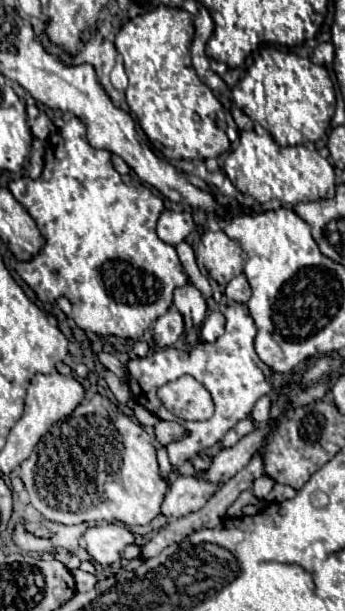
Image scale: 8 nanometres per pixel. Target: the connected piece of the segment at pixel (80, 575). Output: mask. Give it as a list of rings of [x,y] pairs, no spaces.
[[[75,569],[71,573],[75,580],[75,587],[78,592],[88,592],[88,589],[94,587],[94,583],[96,583],[96,577],[94,577],[94,575],[80,571],[80,569]]]

